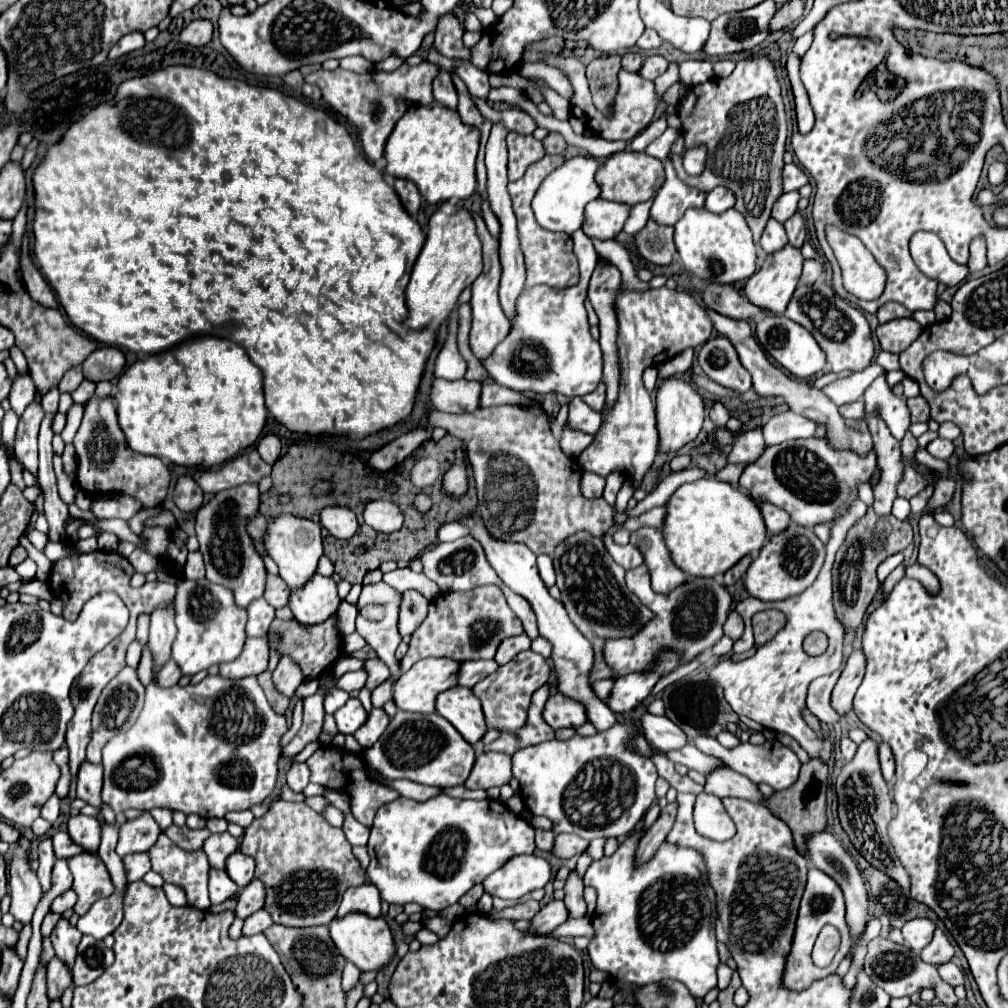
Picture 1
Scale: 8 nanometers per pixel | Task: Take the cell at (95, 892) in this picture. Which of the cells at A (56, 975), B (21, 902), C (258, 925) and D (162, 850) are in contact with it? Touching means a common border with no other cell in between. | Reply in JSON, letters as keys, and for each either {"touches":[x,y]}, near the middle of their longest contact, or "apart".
{"A":"apart","B":"apart","C":"apart","D":"apart"}

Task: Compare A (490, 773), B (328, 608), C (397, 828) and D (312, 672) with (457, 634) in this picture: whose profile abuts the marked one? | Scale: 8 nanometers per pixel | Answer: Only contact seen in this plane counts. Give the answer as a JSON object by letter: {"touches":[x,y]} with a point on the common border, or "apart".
{"A":"apart","B":"apart","C":"apart","D":"apart"}

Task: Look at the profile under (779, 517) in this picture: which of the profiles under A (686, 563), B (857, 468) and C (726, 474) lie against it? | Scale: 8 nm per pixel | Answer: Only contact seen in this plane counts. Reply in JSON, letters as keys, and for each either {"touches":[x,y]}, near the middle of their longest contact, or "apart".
{"A":{"touches":[763,519]},"B":{"touches":[779,507]},"C":"apart"}

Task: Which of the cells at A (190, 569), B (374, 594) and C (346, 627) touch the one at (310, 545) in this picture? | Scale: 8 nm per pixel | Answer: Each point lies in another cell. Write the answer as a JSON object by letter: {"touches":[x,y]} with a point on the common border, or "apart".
{"A":"apart","B":"apart","C":"apart"}

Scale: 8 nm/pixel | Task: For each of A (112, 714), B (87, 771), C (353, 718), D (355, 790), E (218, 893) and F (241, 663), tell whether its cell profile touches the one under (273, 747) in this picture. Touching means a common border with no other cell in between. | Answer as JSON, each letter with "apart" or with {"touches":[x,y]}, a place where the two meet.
{"A":{"touches":[125,727]},"B":{"touches":[102,782]},"C":"apart","D":"apart","E":"apart","F":{"touches":[236,679]}}

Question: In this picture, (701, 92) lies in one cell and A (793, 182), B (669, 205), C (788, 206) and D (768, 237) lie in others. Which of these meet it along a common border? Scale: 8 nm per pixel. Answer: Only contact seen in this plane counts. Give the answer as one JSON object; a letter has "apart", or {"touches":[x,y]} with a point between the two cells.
{"A":{"touches":[782,178]},"B":{"touches":[683,180]},"C":{"touches":[774,203]},"D":{"touches":[763,230]}}

